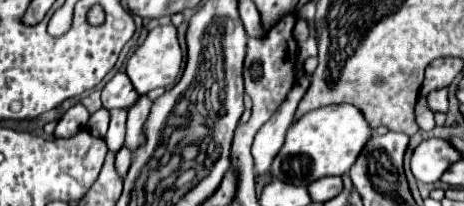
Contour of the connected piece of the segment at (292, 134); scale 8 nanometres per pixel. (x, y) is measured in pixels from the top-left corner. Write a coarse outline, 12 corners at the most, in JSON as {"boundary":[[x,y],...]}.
{"boundary":[[357,107],[289,127],[271,173],[293,185],[345,175],[371,139]]}

